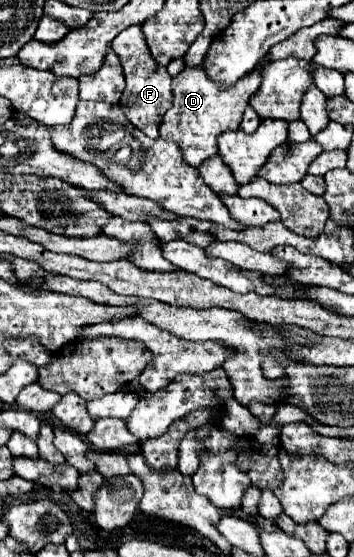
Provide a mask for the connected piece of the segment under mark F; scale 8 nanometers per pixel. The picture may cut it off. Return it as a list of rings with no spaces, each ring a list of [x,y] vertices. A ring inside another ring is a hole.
[[[131,26],[123,30],[119,36],[113,40],[113,52],[121,58],[121,66],[125,70],[127,86],[121,96],[121,110],[127,116],[127,120],[139,128],[143,134],[149,138],[159,138],[159,124],[163,120],[163,114],[171,108],[173,94],[171,94],[171,76],[167,74],[167,68],[161,68],[145,42],[145,36],[141,32],[141,26]]]

